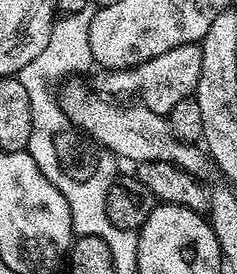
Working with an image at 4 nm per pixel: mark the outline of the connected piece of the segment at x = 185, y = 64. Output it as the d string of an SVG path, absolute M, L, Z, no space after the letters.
M201 44L173 47L165 55L149 59L131 69L103 69L96 75L93 85L100 94L119 95L115 93L132 93L149 107L149 111L168 115L177 104L194 98L197 79L201 79Z

